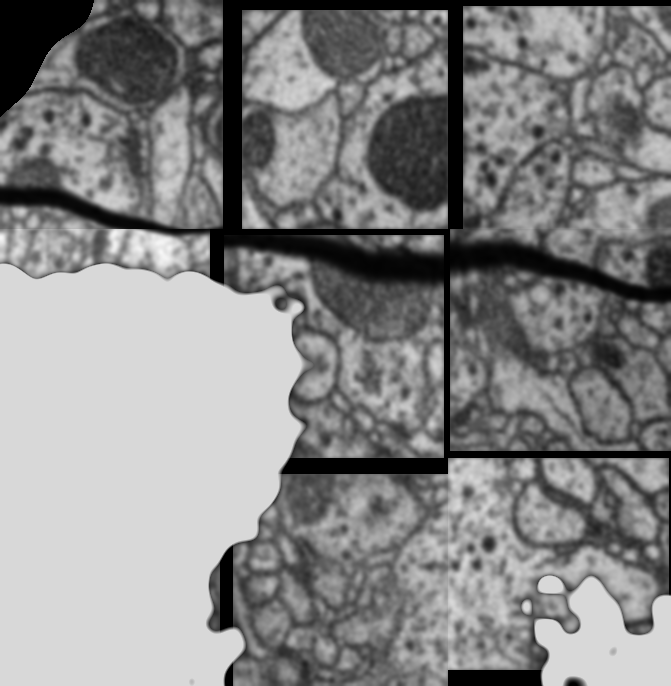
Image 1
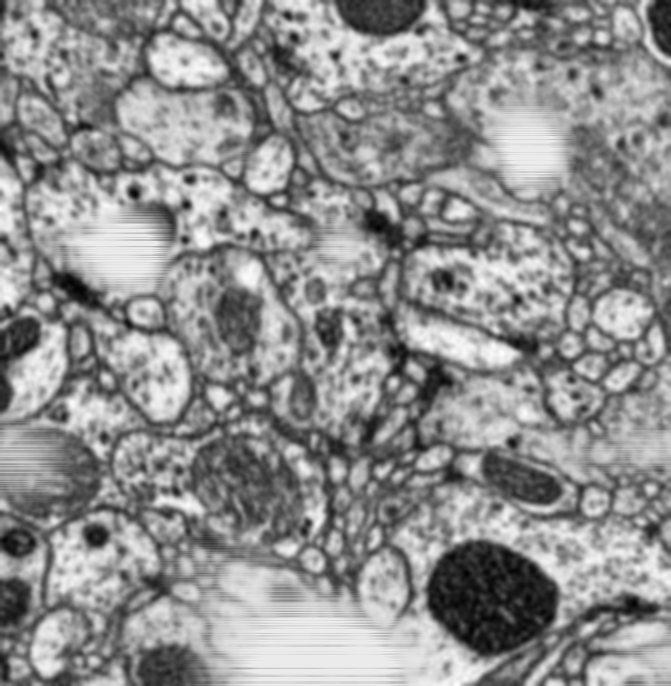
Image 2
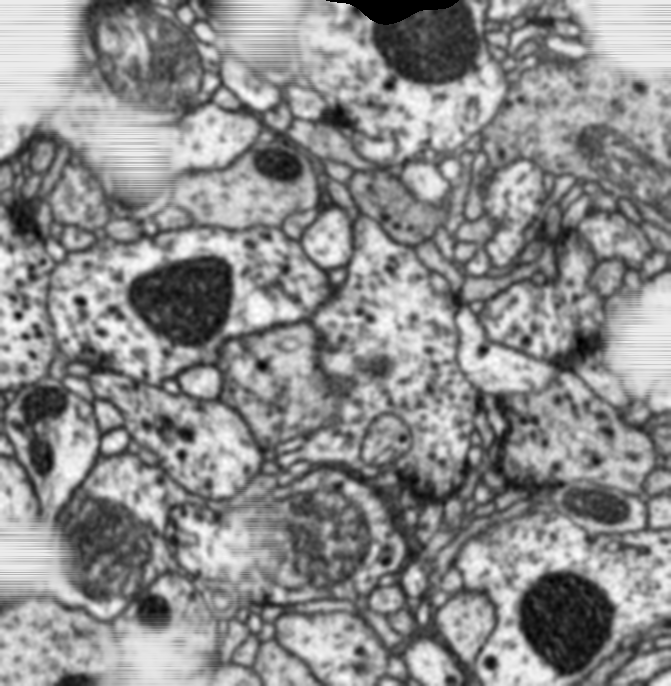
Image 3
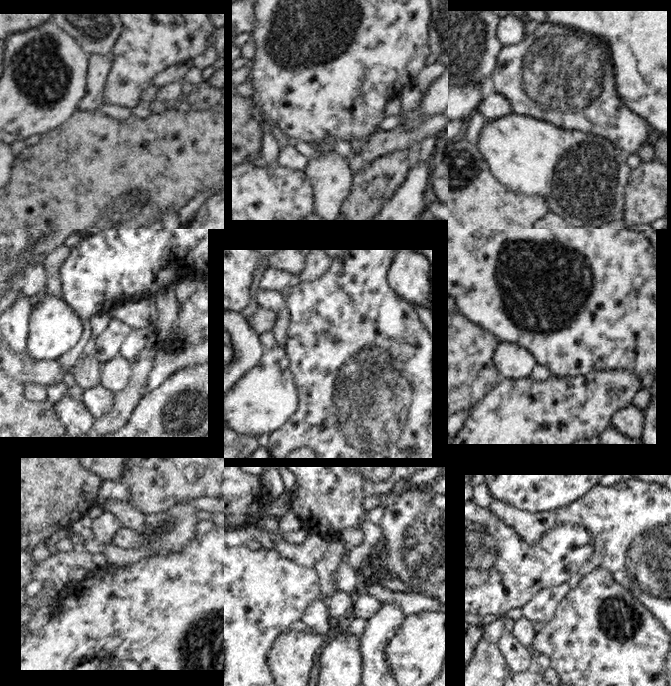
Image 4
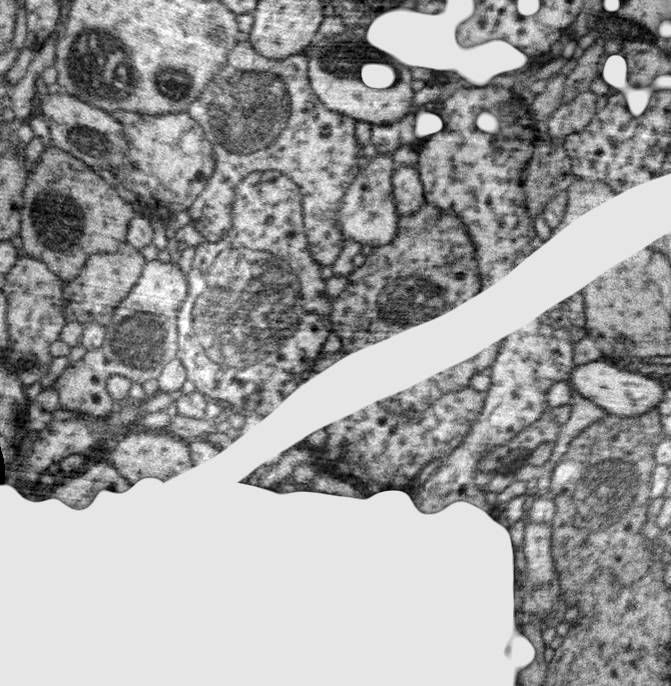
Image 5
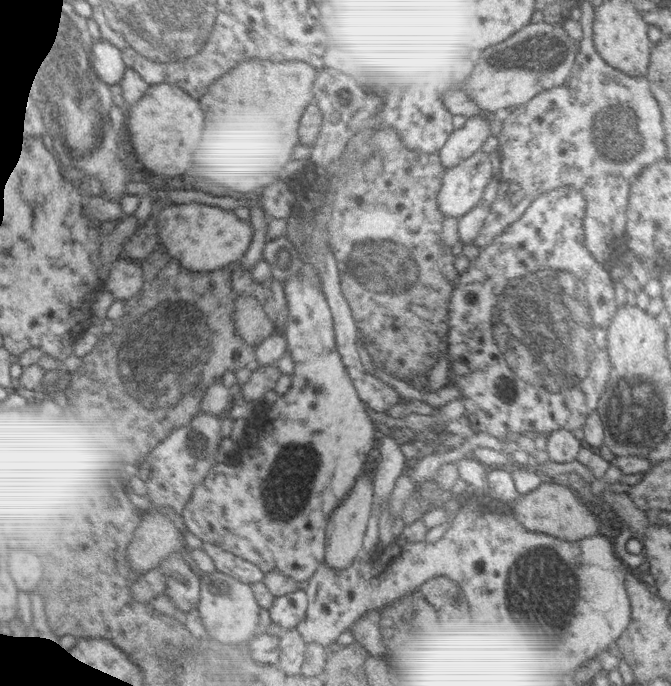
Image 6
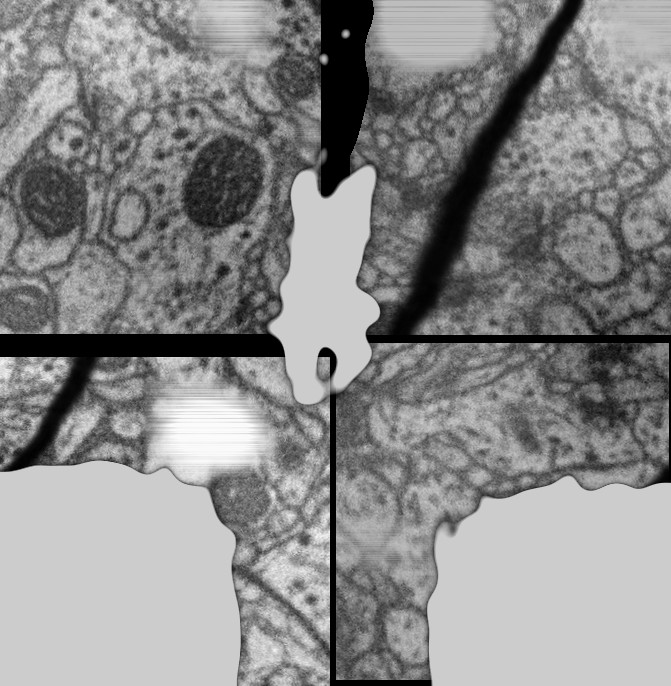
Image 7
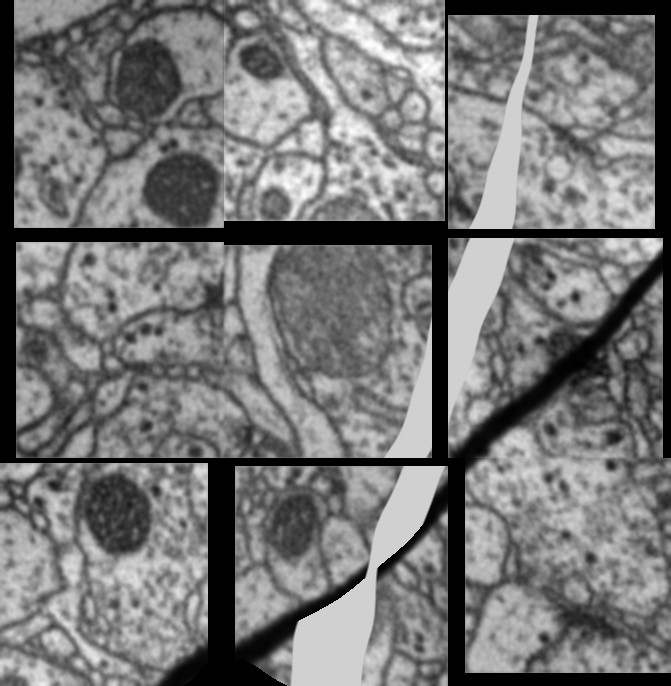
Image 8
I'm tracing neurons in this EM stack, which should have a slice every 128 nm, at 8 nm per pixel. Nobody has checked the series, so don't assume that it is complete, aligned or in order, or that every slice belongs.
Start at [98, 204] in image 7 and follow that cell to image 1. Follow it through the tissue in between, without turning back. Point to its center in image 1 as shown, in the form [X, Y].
[631, 328]

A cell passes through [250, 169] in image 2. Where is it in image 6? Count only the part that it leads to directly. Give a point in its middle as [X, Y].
[204, 236]

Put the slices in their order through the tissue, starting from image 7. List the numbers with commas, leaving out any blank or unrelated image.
7, 8, 1, 4, 3, 2, 5, 6

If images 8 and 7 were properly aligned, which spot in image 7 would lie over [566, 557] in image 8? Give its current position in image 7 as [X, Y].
[488, 245]

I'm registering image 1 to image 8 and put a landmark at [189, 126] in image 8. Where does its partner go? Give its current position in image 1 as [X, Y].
[360, 102]

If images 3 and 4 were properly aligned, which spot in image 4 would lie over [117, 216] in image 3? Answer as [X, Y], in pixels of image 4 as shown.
[597, 221]

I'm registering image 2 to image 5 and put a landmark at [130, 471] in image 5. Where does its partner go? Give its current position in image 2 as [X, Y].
[396, 604]

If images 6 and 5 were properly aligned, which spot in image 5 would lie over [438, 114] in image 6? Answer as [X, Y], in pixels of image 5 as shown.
[440, 154]

